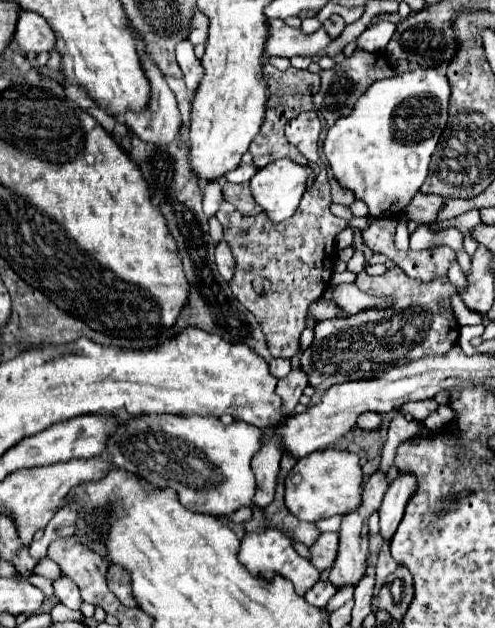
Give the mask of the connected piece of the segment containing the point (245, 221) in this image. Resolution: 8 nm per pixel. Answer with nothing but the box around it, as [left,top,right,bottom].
[217,112,347,358]

